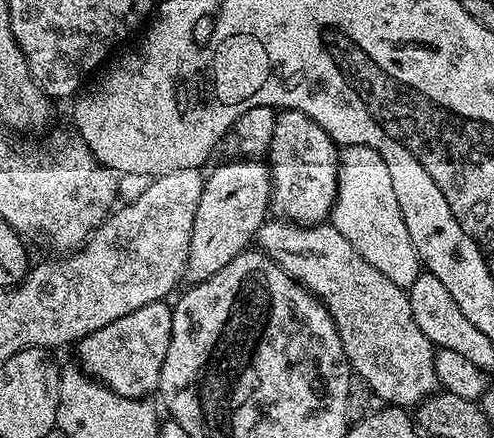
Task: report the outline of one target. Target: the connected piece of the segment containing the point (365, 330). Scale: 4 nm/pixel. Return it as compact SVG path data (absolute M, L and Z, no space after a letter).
M269 219L261 226L261 230L257 232L255 238L256 248L272 259L275 263L279 263L279 267L283 267L283 271L287 271L287 275L291 275L297 281L300 281L313 296L325 304L325 309L331 315L331 319L337 328L339 339L343 343L343 351L349 360L349 368L354 374L357 373L363 380L369 384L369 389L375 396L381 400L381 403L388 403L393 407L415 407L425 397L429 397L438 388L438 380L436 377L436 369L433 366L435 346L429 342L427 335L423 335L423 331L419 331L419 323L415 323L415 319L409 310L408 292L399 287L395 287L395 283L391 283L391 279L387 279L387 275L383 275L379 271L375 271L375 267L371 267L371 263L367 263L357 254L355 247L351 247L351 243L347 243L347 239L343 239L343 235L339 235L339 231L331 223L322 223L320 225L297 225L294 221L286 221L284 219Z

